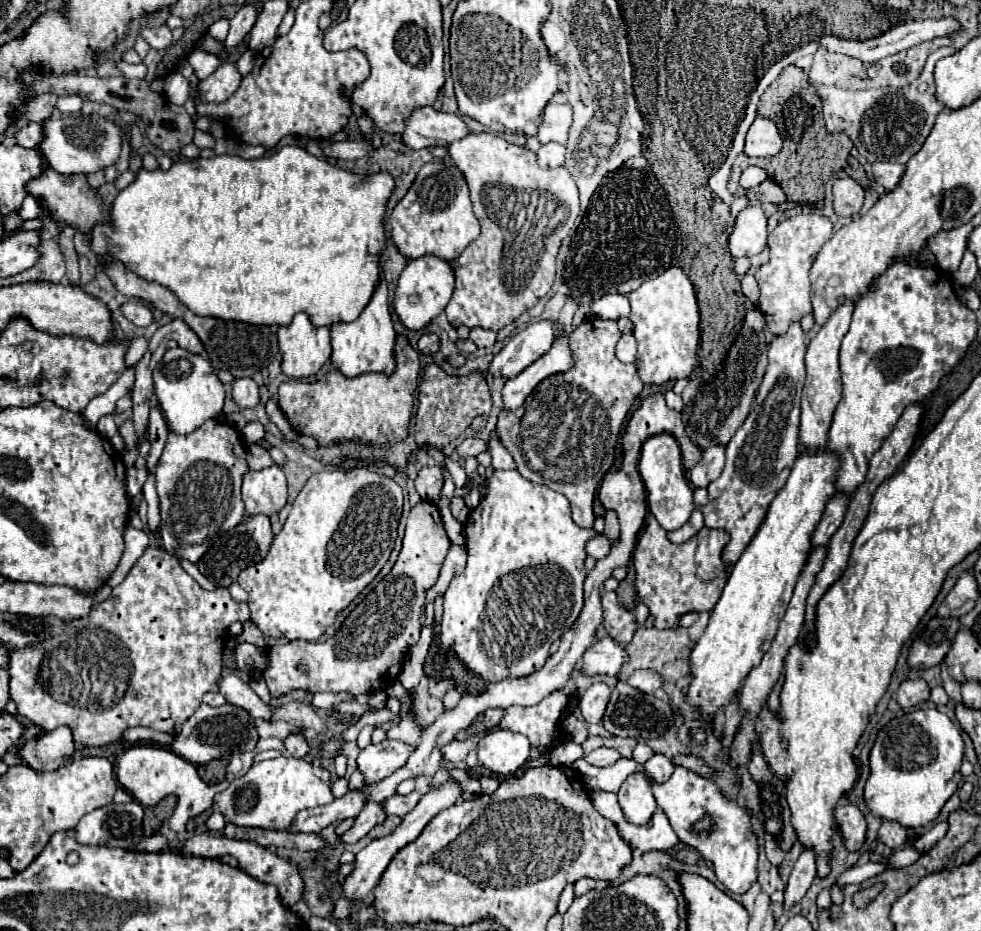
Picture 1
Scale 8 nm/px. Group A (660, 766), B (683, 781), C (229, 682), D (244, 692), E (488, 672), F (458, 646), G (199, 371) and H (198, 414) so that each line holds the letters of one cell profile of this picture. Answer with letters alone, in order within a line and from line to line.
A
B
C D
E F
G H

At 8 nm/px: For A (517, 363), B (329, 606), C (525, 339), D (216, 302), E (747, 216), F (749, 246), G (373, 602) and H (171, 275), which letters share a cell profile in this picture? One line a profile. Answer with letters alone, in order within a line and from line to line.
A C
B
D H
E F
G

